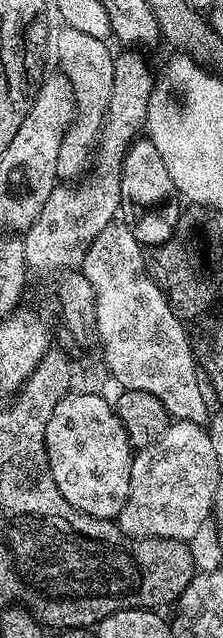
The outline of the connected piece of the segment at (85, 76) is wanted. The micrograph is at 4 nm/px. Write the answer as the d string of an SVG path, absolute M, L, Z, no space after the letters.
M68 28L62 31L55 38L55 56L57 52L57 58L61 61L60 73L71 80L77 113L74 114L71 125L65 129L65 135L59 144L57 177L61 180L77 180L90 169L97 140L105 126L105 117L111 104L111 84L115 84L115 54L114 51L109 51L110 43L104 38L87 36Z

